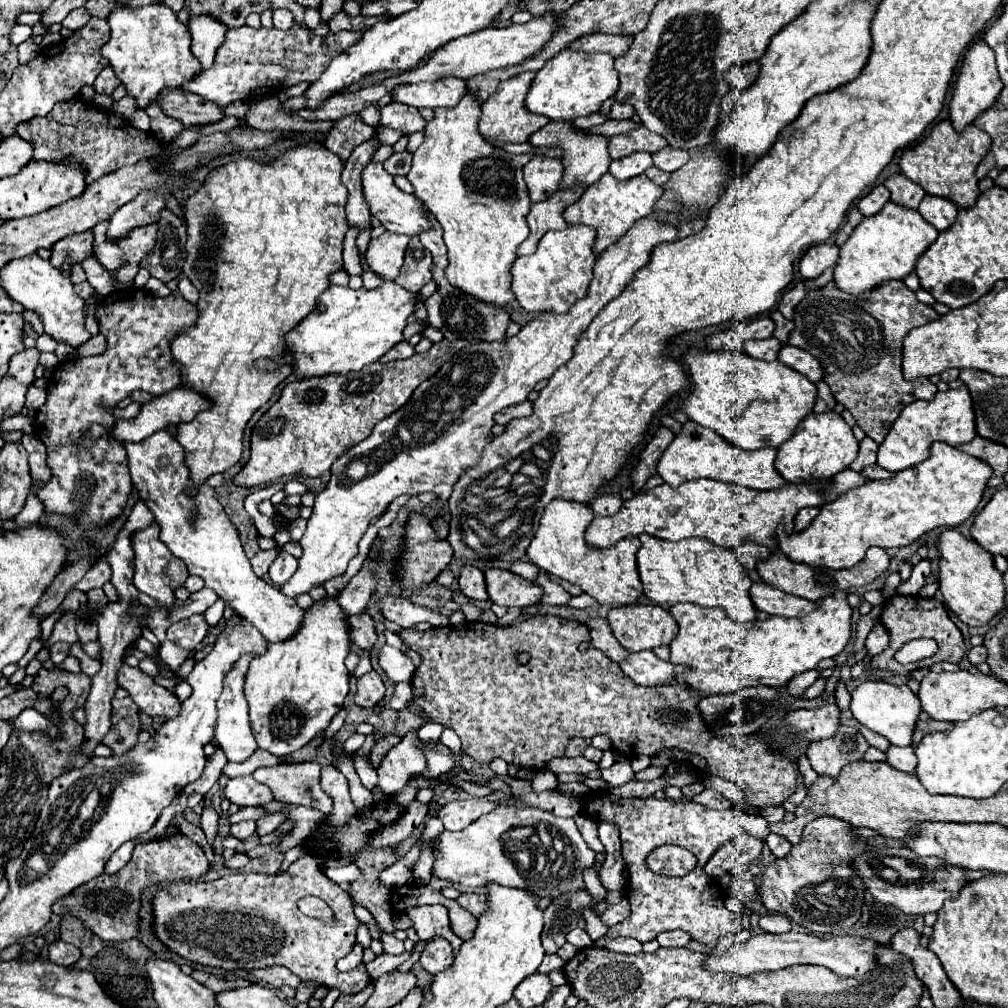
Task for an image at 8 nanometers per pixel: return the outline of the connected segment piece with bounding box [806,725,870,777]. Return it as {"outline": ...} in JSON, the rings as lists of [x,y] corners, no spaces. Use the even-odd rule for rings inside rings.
{"outline":[[[840,725],[834,737],[814,741],[808,747],[806,757],[810,759],[810,765],[818,775],[838,777],[844,765],[864,759],[864,753],[868,751],[868,747],[870,745],[860,735],[858,729]]]}

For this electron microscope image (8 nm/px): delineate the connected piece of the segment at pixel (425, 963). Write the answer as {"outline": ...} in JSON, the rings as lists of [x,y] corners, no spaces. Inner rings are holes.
{"outline":[[[434,937],[434,939],[426,945],[424,953],[420,955],[420,965],[422,965],[422,969],[428,971],[428,973],[432,973],[432,975],[444,971],[444,969],[450,967],[452,963],[454,963],[452,945],[450,945],[446,939],[442,939],[442,937]]]}

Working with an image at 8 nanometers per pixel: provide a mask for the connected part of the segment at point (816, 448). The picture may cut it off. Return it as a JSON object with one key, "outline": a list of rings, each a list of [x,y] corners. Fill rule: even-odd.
{"outline":[[[810,413],[796,429],[792,439],[788,439],[782,447],[778,447],[776,469],[790,483],[816,483],[834,477],[836,473],[850,467],[854,457],[858,455],[858,441],[846,421],[834,413]]]}

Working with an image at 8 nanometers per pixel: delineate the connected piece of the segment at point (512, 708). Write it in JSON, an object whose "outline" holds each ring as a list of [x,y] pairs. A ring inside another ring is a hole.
{"outline":[[[536,615],[518,621],[512,627],[464,621],[462,625],[430,631],[402,629],[396,635],[400,635],[400,639],[410,649],[420,653],[422,663],[412,675],[412,703],[406,709],[398,711],[396,729],[390,735],[378,739],[368,755],[374,769],[380,767],[386,753],[394,745],[398,745],[408,731],[418,731],[424,723],[432,721],[454,729],[462,741],[462,751],[478,765],[490,763],[492,759],[500,757],[508,765],[542,771],[548,761],[564,757],[566,745],[572,737],[592,739],[594,735],[602,733],[610,737],[612,749],[628,759],[634,759],[638,755],[652,757],[654,753],[668,749],[680,749],[698,755],[706,759],[708,775],[732,781],[744,793],[746,803],[756,809],[782,805],[796,791],[796,761],[772,749],[770,743],[762,741],[756,733],[734,737],[712,735],[710,729],[706,729],[706,721],[702,721],[702,713],[698,713],[698,701],[702,699],[698,691],[690,691],[690,687],[684,683],[654,687],[634,685],[634,681],[630,681],[630,677],[620,671],[618,663],[610,661],[600,649],[590,647],[586,651],[580,651],[580,643],[590,641],[590,631],[580,621],[568,619],[564,623],[556,615]],[[520,653],[530,655],[530,661],[526,665],[518,663]]]}

